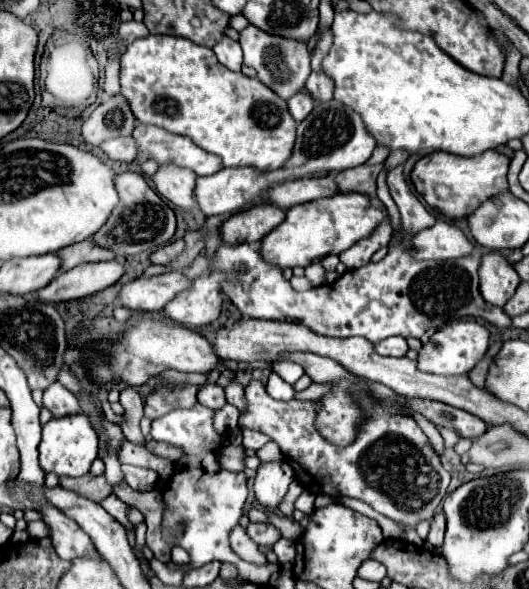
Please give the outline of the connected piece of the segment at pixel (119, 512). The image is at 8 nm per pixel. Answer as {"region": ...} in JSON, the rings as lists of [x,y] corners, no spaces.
{"region":[[[111,494],[111,496],[107,496],[107,500],[103,500],[101,502],[101,506],[111,514],[111,516],[115,516],[125,528],[129,528],[131,532],[135,532],[135,526],[129,522],[129,518],[127,518],[127,514],[129,514],[129,504],[125,504],[125,502],[121,502],[115,494]]]}

